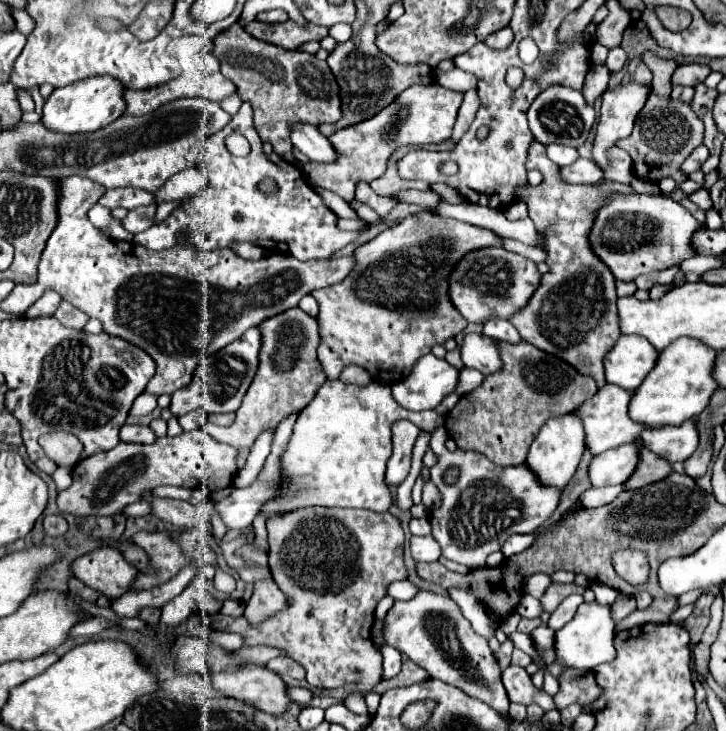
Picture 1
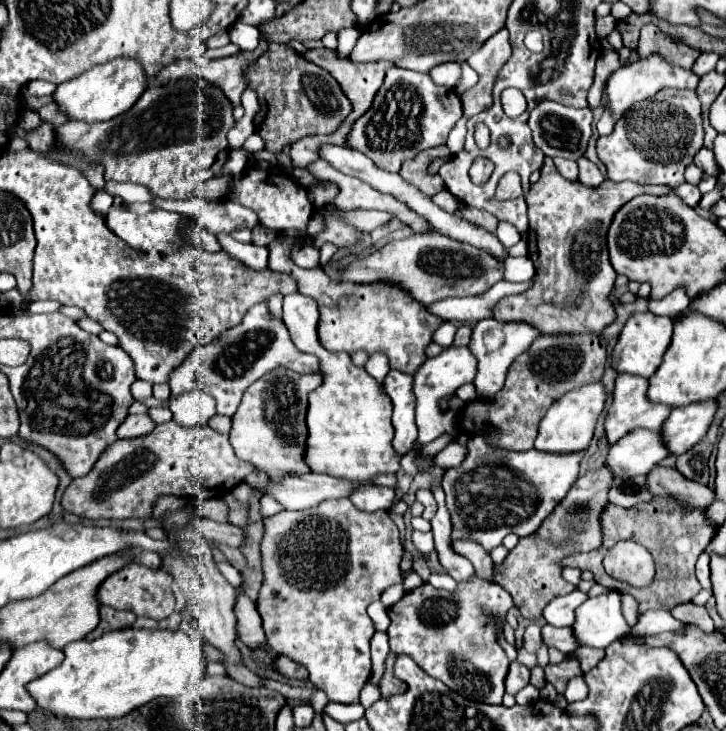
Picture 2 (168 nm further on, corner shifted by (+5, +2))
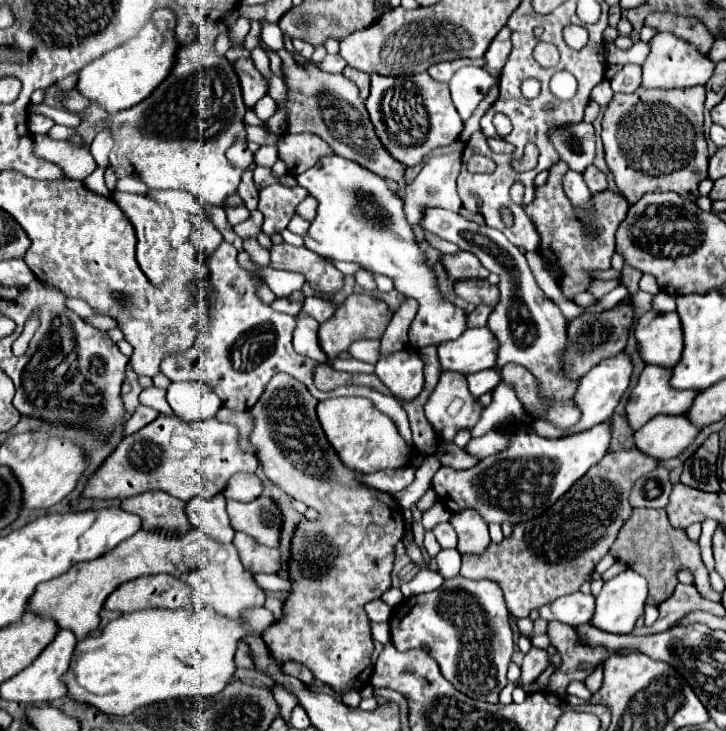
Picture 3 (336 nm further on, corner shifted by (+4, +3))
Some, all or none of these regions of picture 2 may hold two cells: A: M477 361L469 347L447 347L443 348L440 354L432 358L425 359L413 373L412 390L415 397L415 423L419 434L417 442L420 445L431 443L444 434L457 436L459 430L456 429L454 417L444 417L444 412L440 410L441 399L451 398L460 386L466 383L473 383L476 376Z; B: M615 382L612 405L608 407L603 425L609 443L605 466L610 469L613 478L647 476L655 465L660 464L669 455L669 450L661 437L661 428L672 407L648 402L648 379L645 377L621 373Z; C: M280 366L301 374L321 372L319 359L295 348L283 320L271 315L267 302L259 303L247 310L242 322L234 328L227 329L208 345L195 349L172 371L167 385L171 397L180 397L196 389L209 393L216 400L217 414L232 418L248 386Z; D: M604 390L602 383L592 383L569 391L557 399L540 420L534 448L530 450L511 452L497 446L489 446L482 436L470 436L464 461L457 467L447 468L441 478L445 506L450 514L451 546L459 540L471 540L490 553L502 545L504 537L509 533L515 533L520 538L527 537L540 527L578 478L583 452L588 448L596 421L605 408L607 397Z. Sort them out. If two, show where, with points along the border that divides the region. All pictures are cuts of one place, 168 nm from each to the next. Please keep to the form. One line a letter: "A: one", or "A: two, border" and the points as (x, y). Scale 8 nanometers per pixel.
A: one
B: two, border (660, 432), (654, 429), (638, 427), (609, 445)
C: one
D: two, border (534, 448), (555, 453), (582, 452)

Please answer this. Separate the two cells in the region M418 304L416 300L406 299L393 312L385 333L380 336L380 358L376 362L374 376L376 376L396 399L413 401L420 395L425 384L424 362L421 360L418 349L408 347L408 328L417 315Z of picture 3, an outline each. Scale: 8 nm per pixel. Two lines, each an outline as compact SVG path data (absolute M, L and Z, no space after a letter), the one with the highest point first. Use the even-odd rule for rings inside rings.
M406 299L393 312L385 333L380 336L380 355L404 350L408 347L408 328L417 315L416 300Z
M405 347L404 350L380 355L374 365L374 376L396 399L413 401L420 395L425 380L424 362L418 349Z

